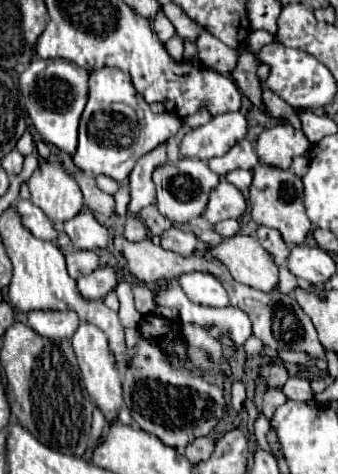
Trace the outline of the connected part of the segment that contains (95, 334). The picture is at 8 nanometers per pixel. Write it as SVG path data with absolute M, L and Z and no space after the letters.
M79 321L77 331L71 337L73 343L73 351L77 355L83 379L85 379L85 387L89 391L89 395L93 397L95 405L105 413L107 421L115 421L117 419L117 411L123 405L123 393L121 393L121 367L109 347L107 335L95 327L89 321Z

